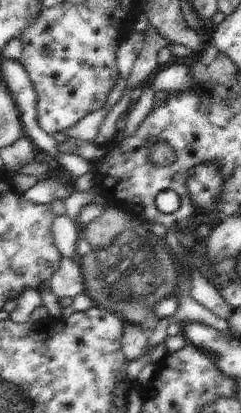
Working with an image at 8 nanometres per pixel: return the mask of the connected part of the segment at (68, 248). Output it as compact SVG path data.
M53 214L53 220L49 224L49 238L61 258L79 260L75 252L75 242L79 242L77 232L79 232L79 226L69 216Z

